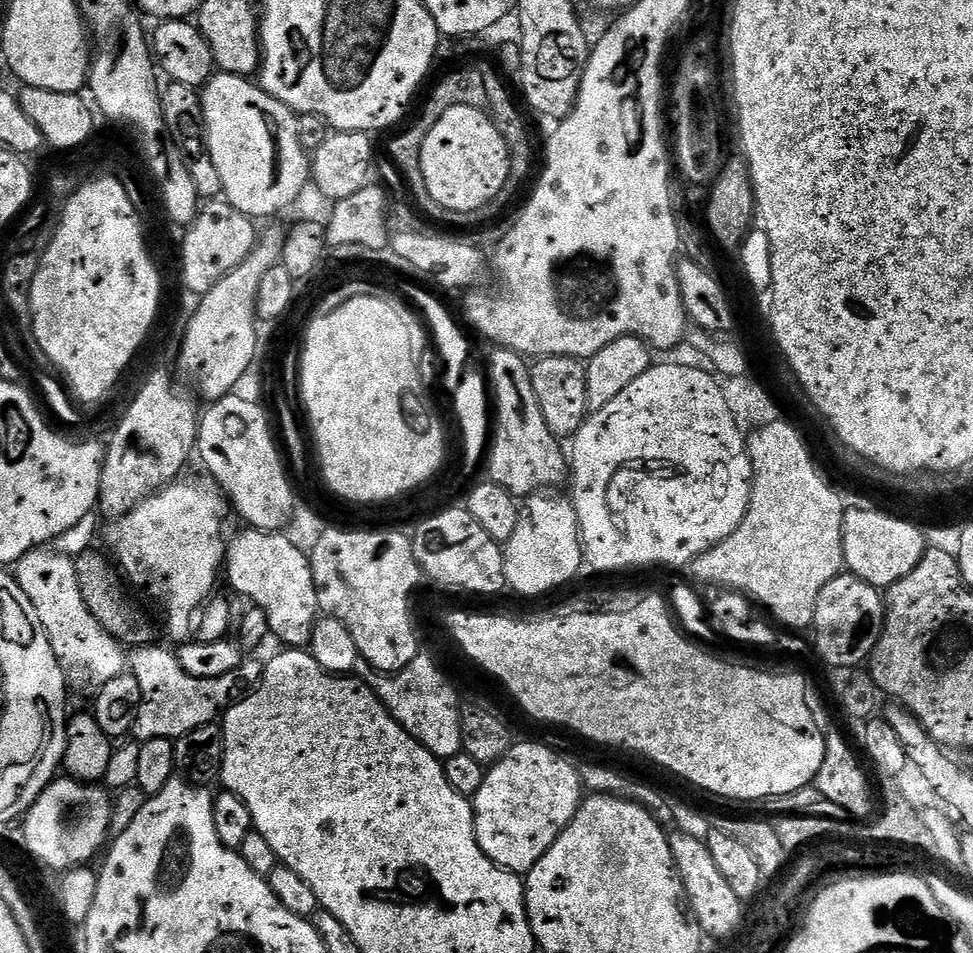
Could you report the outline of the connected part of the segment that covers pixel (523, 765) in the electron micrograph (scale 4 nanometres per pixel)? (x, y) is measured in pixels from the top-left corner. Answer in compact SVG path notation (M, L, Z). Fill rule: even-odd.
M513 743L506 755L485 771L484 781L478 794L471 797L474 814L474 830L478 846L500 868L507 872L527 874L538 861L554 846L554 842L566 830L582 803L582 785L577 765L563 760L556 752L551 752L544 744Z

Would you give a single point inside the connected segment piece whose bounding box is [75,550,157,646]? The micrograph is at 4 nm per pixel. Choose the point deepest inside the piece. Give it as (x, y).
(104, 593)

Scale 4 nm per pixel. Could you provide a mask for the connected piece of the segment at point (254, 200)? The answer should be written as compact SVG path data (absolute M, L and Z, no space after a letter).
M217 71L212 79L204 85L202 89L202 99L204 102L204 143L206 145L206 156L212 165L213 173L220 182L220 190L223 199L229 204L233 204L242 214L253 218L260 216L276 216L279 212L284 212L288 207L295 205L305 187L310 184L310 156L305 152L300 135L298 134L298 116L291 108L287 108L278 98L274 98L269 92L264 91L259 83L253 82L246 76L235 76L229 72Z

